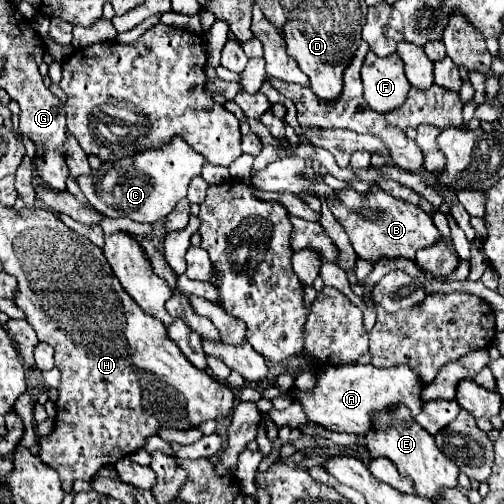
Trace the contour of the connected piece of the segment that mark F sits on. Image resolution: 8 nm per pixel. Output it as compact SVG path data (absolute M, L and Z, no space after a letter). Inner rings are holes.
M368 52L362 64L362 82L368 106L380 114L392 112L404 104L410 90L398 54L380 58L374 52Z

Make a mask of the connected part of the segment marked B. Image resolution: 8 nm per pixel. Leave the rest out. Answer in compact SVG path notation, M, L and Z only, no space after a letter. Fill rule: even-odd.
M374 186L366 196L362 196L354 188L336 192L336 200L326 200L326 204L332 210L334 218L338 220L338 224L346 230L356 254L368 262L378 262L382 258L400 258L400 256L414 258L416 250L428 248L436 244L436 240L440 238L440 232L434 226L432 218L420 206L414 206L404 200L396 200L386 192L382 192L378 186ZM365 208L377 211L379 218L370 220L361 216L359 212Z

